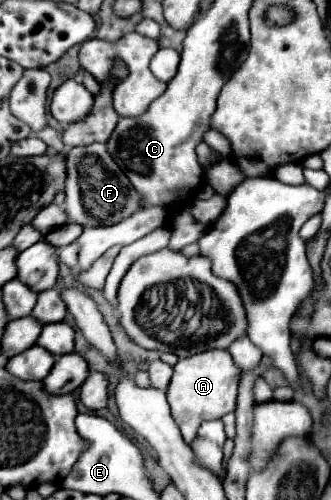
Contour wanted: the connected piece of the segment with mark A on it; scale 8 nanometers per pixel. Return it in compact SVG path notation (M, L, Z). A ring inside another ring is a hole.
M207 350L183 358L175 364L171 384L167 386L167 400L171 406L173 420L177 422L187 444L195 438L197 428L203 420L215 420L235 410L239 378L239 370L233 364L233 358L227 350Z

